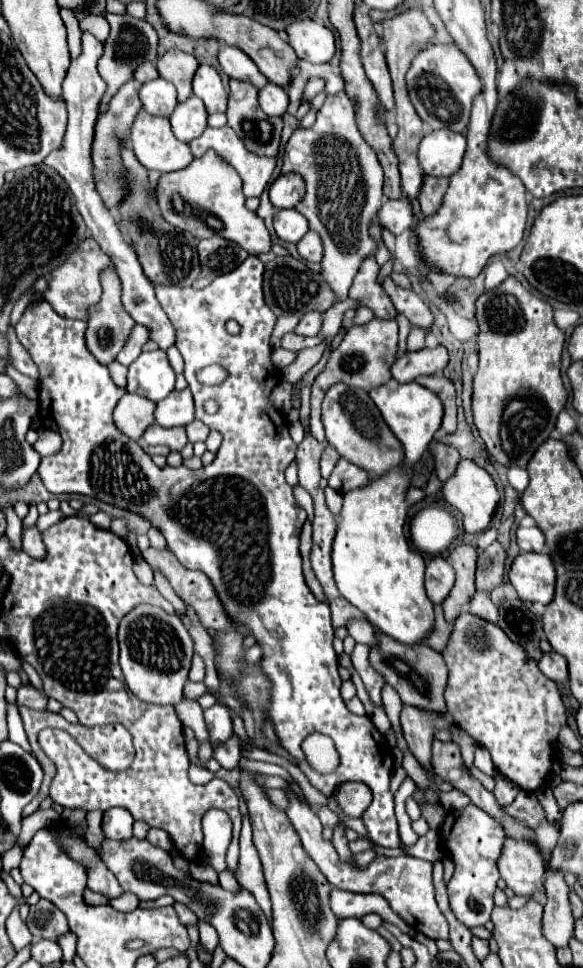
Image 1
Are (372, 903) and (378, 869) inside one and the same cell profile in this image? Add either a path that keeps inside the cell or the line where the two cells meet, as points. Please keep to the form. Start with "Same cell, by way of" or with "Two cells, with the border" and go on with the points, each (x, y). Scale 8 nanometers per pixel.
Two cells, with the border (335, 887), (358, 894), (377, 894), (383, 896), (388, 901), (390, 908), (407, 923)

